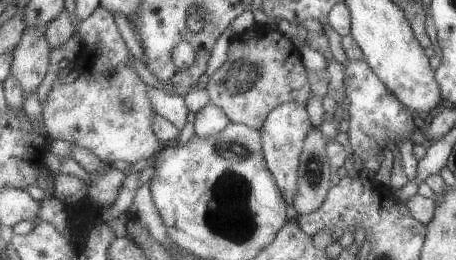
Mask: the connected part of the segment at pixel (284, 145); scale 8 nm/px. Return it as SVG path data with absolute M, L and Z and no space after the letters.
M294 102L276 106L274 110L270 110L270 114L266 115L266 120L260 126L261 151L266 166L278 190L280 190L280 194L282 194L284 204L288 206L292 204L292 196L294 196L296 186L298 186L297 166L299 154L302 150L304 136L306 136L310 126L306 110L303 106L298 106Z

